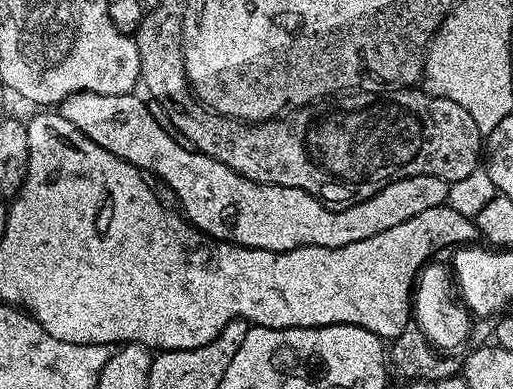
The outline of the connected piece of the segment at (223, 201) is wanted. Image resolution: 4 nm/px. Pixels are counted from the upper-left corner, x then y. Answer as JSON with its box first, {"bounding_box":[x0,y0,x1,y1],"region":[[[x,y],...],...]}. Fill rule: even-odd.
{"bounding_box":[56,92,451,252],"region":[[[77,92],[64,98],[56,111],[59,116],[68,118],[76,130],[92,138],[96,146],[104,146],[104,150],[124,158],[140,170],[151,168],[178,195],[177,207],[184,213],[185,219],[211,241],[273,252],[297,248],[339,248],[352,242],[364,242],[364,238],[372,238],[372,234],[392,230],[392,226],[400,226],[400,222],[416,218],[416,214],[424,214],[424,210],[441,208],[446,204],[451,181],[435,176],[397,180],[372,194],[372,198],[345,206],[327,206],[304,190],[253,184],[248,178],[236,174],[236,170],[224,166],[224,162],[216,162],[216,158],[208,158],[203,152],[196,152],[179,142],[165,127],[158,128],[159,117],[152,111],[151,105],[139,96],[134,92]]]}

